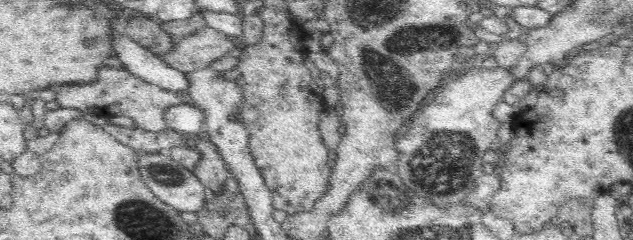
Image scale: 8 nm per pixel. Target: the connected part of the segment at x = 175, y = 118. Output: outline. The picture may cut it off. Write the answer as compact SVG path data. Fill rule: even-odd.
M188 100L177 106L166 106L161 113L171 130L195 135L202 133L204 114L201 109L194 107L194 104L191 104Z

